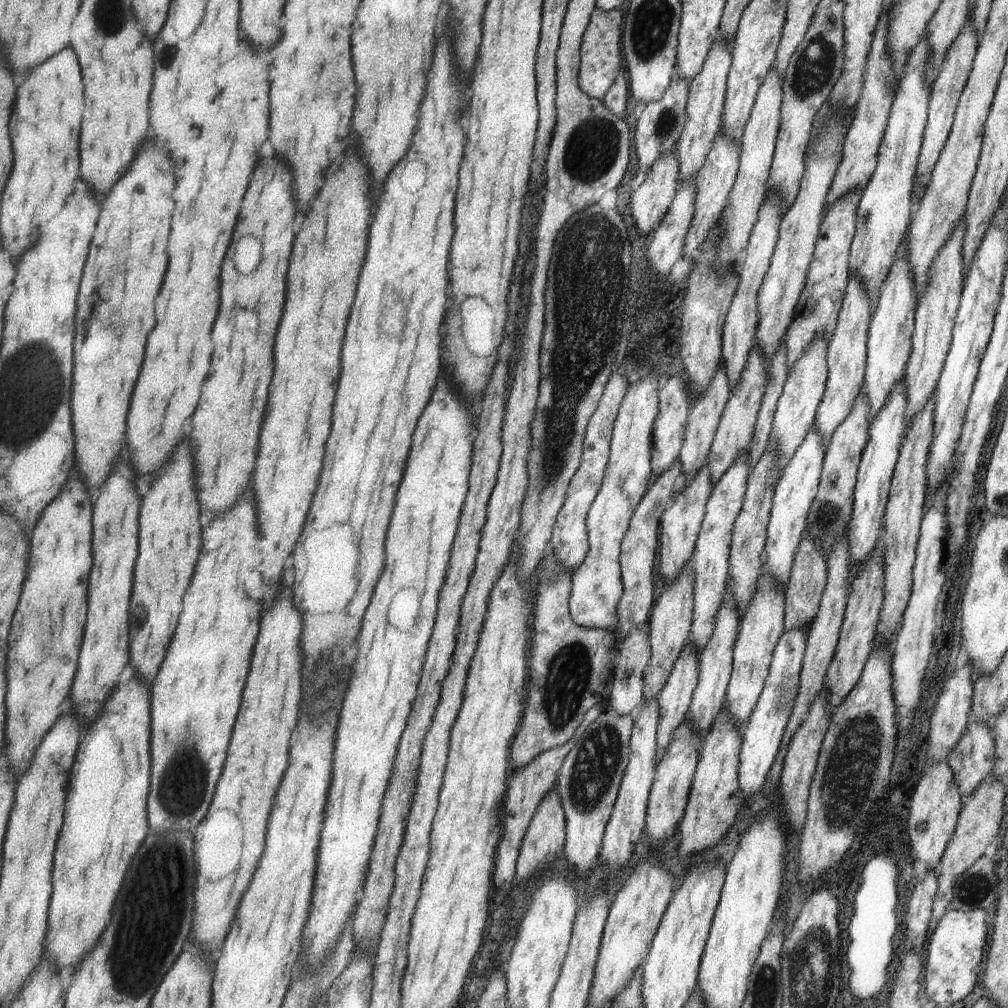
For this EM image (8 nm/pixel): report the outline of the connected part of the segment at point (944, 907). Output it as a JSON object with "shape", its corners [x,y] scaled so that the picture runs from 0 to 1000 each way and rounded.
{"shape":[[[983,770],[983,772],[980,776],[980,772],[977,771],[964,788],[955,793],[945,829],[941,832],[935,850],[928,858],[926,864],[929,867],[930,883],[928,884],[920,918],[922,926],[929,920],[930,915],[938,907],[938,904],[941,903],[940,897],[944,892],[948,869],[957,865],[970,851],[975,849],[977,841],[981,839],[981,836],[991,825],[991,815],[995,812],[993,800],[995,800],[995,791],[999,780],[998,777],[991,776],[987,771]]]}

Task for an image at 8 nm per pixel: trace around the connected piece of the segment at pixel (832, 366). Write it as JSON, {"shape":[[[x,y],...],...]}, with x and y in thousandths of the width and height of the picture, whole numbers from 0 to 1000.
{"shape":[[[845,271],[841,275],[828,325],[819,343],[819,378],[814,397],[811,402],[806,423],[815,434],[815,443],[819,445],[825,429],[836,419],[848,394],[853,391],[859,358],[859,331],[864,308],[853,277]]]}

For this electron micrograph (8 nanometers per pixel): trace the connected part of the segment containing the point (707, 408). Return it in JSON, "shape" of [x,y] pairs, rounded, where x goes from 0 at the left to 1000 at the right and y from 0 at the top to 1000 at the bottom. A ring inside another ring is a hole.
{"shape":[[[714,362],[709,368],[708,375],[704,377],[704,383],[694,394],[689,392],[689,404],[685,409],[685,419],[681,425],[681,435],[677,447],[674,451],[677,460],[676,482],[683,483],[688,476],[692,466],[699,459],[704,448],[704,440],[707,438],[716,408],[719,407],[720,399],[724,395],[724,385],[719,366]]]}

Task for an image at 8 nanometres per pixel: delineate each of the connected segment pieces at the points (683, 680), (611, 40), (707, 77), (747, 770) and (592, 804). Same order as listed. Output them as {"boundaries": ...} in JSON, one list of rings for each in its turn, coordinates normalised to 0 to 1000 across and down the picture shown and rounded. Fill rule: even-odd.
{"boundaries":[[[[682,639],[670,658],[669,665],[657,688],[653,690],[657,713],[653,722],[652,758],[661,749],[669,728],[682,715],[692,677],[692,652],[687,640]]],[[[592,7],[586,15],[585,26],[577,44],[577,65],[575,66],[574,83],[585,96],[598,98],[605,87],[609,85],[616,69],[619,67],[620,56],[618,46],[620,10],[610,9],[602,12]]],[[[713,39],[709,41],[699,58],[699,64],[689,74],[685,83],[681,126],[672,143],[673,160],[676,164],[675,183],[689,177],[690,171],[699,161],[701,151],[707,145],[709,134],[713,133],[715,115],[719,103],[720,75],[726,62],[725,48],[727,48],[726,40],[717,41]]],[[[799,621],[795,624],[783,624],[778,627],[768,641],[761,671],[759,672],[752,696],[745,705],[744,712],[735,728],[736,740],[732,746],[732,782],[736,786],[736,794],[745,792],[758,780],[762,764],[767,758],[778,722],[780,721],[785,701],[791,688],[792,671],[794,668],[800,634]]],[[[602,696],[598,708],[583,720],[572,740],[563,749],[555,767],[553,784],[557,788],[563,818],[560,849],[575,870],[589,861],[597,844],[601,819],[609,808],[613,786],[622,761],[625,760],[624,748],[627,742],[624,736],[630,722],[628,718],[630,716],[626,709],[614,710]]]]}

